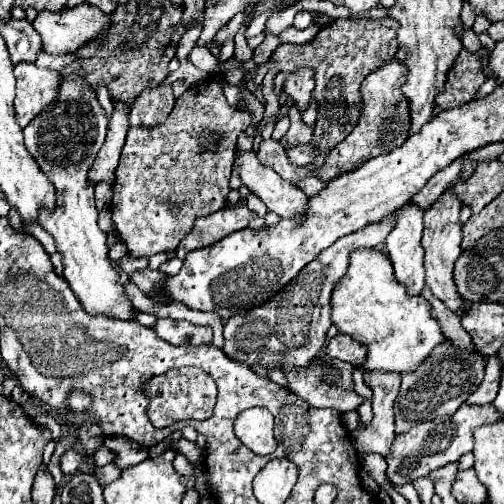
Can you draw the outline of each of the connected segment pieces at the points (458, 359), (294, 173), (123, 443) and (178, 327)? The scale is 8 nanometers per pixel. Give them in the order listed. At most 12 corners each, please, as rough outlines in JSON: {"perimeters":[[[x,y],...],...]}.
{"perimeters":[[[436,347],[402,377],[396,433],[454,415],[484,359]],[[274,139],[260,143],[258,159],[298,185],[310,167],[292,165]],[[107,436],[121,469],[148,458],[148,446],[126,437]],[[158,319],[154,331],[170,345],[208,345],[212,327]]]}

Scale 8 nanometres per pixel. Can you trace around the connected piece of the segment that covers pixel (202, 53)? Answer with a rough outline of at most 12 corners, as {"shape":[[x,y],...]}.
{"shape":[[194,47],[188,60],[209,73],[220,67],[206,47]]}

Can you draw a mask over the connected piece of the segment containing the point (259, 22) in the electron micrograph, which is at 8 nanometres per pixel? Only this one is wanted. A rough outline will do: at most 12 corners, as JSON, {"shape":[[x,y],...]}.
{"shape":[[288,5],[274,11],[266,11],[255,17],[245,31],[245,38],[263,33],[267,20],[273,13],[281,11]]}

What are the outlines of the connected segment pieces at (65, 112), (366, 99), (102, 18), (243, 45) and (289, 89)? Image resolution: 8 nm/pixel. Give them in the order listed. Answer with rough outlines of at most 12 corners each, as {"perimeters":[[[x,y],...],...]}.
{"perimeters":[[[84,73],[24,127],[56,189],[38,223],[88,313],[130,319],[88,171],[106,115]],[[398,57],[364,79],[362,115],[316,173],[388,155],[408,139],[410,107]],[[92,5],[40,11],[44,53],[76,51],[108,29]],[[244,27],[234,37],[234,57],[245,62],[253,50],[244,39]],[[310,67],[290,71],[284,91],[308,107],[314,75]]]}

